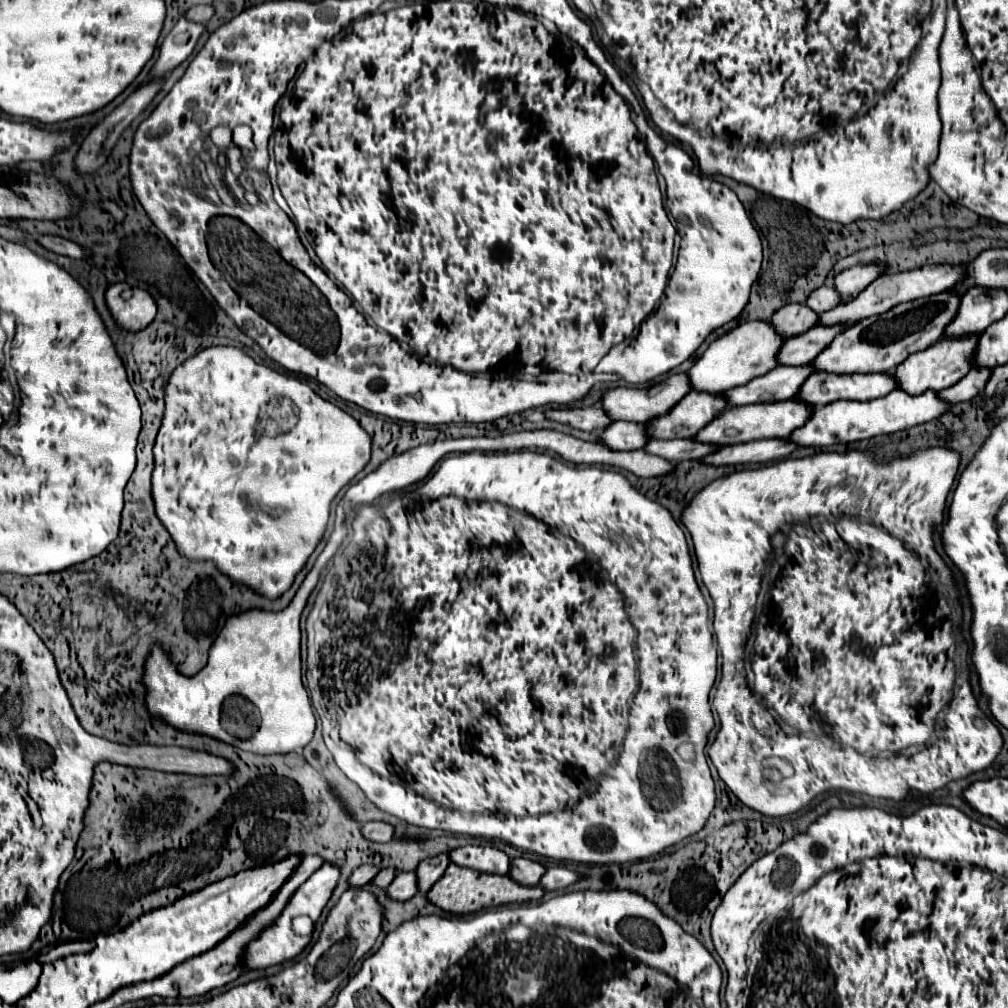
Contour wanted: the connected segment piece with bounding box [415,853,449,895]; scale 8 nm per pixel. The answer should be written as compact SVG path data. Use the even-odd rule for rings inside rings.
M441 853L437 857L429 857L429 859L423 859L417 869L415 869L415 875L417 875L417 889L419 893L427 893L435 881L445 873L449 865L449 855L447 853Z

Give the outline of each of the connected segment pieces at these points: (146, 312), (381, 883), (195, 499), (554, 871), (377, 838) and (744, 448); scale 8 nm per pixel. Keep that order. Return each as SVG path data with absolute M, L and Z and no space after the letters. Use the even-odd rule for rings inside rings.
M115 283L105 291L105 303L113 319L121 323L121 327L129 327L129 331L145 329L157 313L157 305L147 291L133 289L133 297L129 301L121 299L121 291L127 289L125 283Z
M387 867L387 869L381 869L375 877L373 877L373 885L377 885L377 887L381 887L381 889L385 889L391 881L393 881L393 877L395 877L395 869L393 867Z
M215 346L197 353L191 359L187 359L169 377L167 391L165 391L165 417L163 417L163 425L159 429L157 443L155 443L153 451L155 451L155 471L153 471L155 511L157 511L157 517L161 519L161 523L167 527L167 531L173 535L173 541L177 543L177 549L181 551L181 555L185 555L189 559L203 559L203 561L211 559L219 567L219 571L229 575L233 581L245 583L245 585L253 587L257 593L267 595L267 597L273 599L273 597L279 597L281 593L285 593L291 587L295 575L303 569L309 555L313 553L319 539L323 537L333 497L339 493L339 489L345 483L349 483L349 479L353 479L353 475L357 475L367 465L367 461L371 457L371 437L367 435L367 431L349 413L341 411L333 403L329 403L329 401L321 399L319 395L315 395L313 389L305 381L301 381L293 375L273 371L265 364L253 361L253 358L249 357L241 349L235 349L233 346ZM279 397L289 399L297 407L297 411L299 411L297 425L291 431L287 431L283 435L277 435L277 437L257 437L255 435L255 425L257 425L257 419L259 419L259 409L263 405L267 405L271 399L279 399ZM269 461L271 461L271 469L273 469L273 465L277 465L277 461L293 461L293 507L289 503L289 509L287 509L287 503L281 501L277 491L275 493L269 491L271 483L265 481L265 479L269 479L269 473L267 473L269 471ZM261 483L265 483L265 497L269 497L269 499L265 499L267 503L261 503Z
M551 867L545 871L545 875L541 877L539 885L545 889L545 891L555 891L555 889L563 889L575 881L579 881L579 873L575 871L569 871L565 867Z
M381 821L365 823L361 829L363 829L365 839L369 839L373 843L387 843L393 839L393 827L387 823L381 823Z
M763 439L763 441L749 441L739 445L727 445L717 451L717 455L709 455L703 459L705 465L743 465L743 463L767 463L773 459L783 459L793 453L797 445L787 439Z

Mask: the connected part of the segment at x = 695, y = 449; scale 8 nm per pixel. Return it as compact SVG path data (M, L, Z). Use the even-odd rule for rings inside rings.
M649 439L649 443L645 443L645 453L649 455L659 455L671 463L677 461L685 461L685 459L701 459L707 453L719 449L715 445L705 445L705 443L697 443L691 439L673 439L673 441L653 441Z

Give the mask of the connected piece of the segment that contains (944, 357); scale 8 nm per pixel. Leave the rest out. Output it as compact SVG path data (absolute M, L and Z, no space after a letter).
M977 335L965 337L965 339L939 339L933 347L927 347L925 351L919 351L915 355L909 355L905 363L901 363L893 371L893 379L897 379L897 389L909 393L909 395L921 395L925 391L941 391L945 387L955 385L963 375L971 369L971 355L977 347Z

